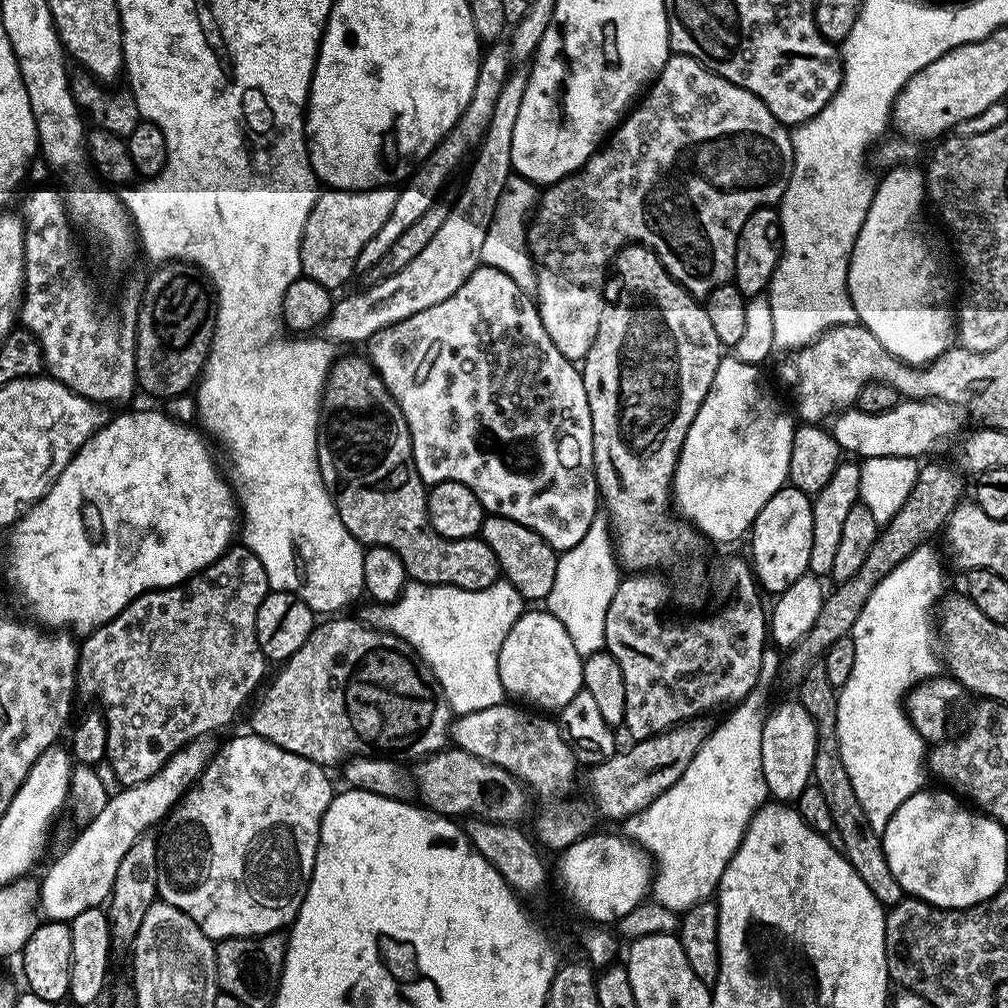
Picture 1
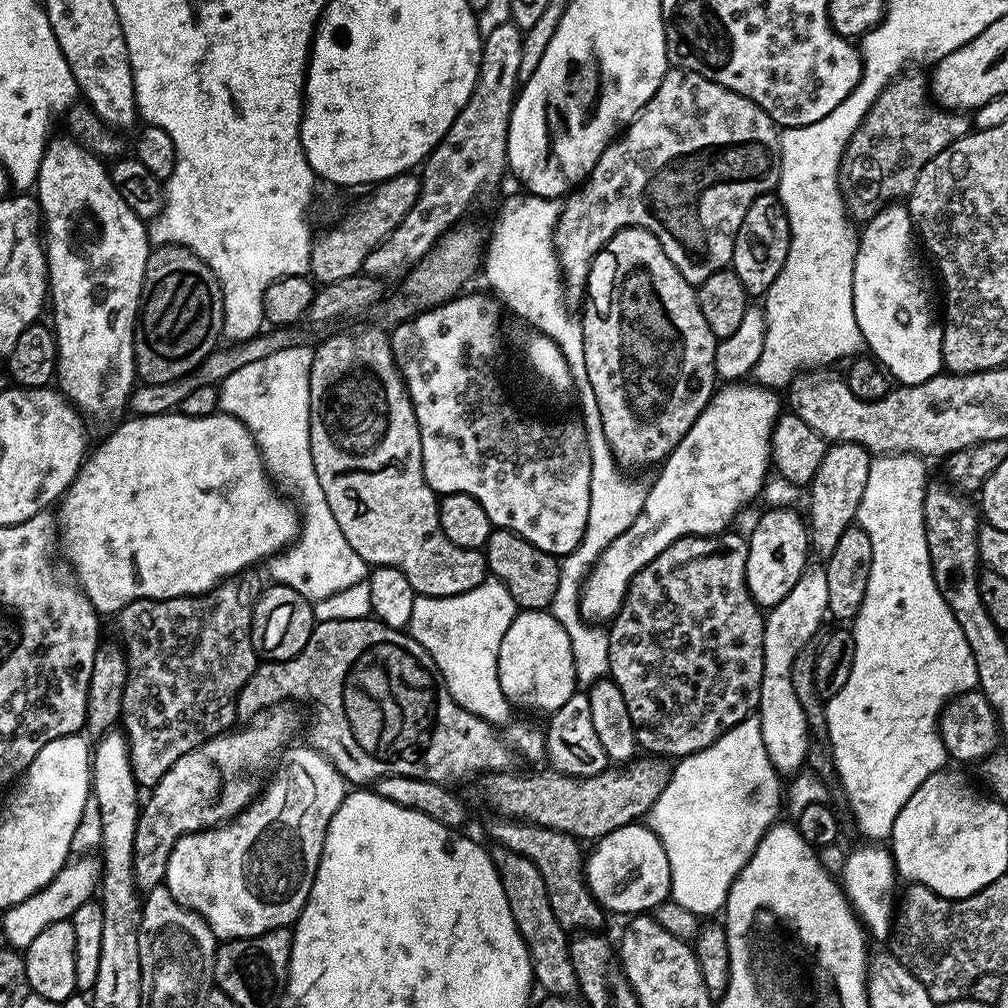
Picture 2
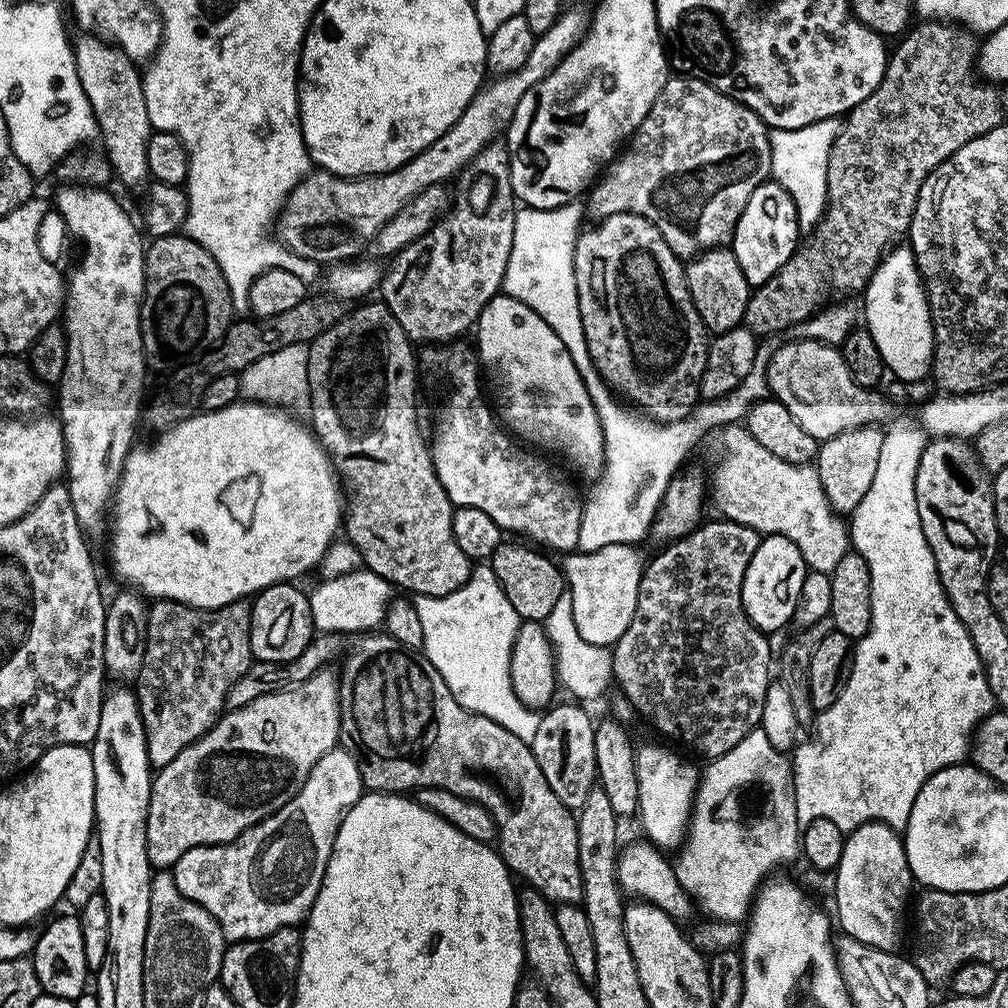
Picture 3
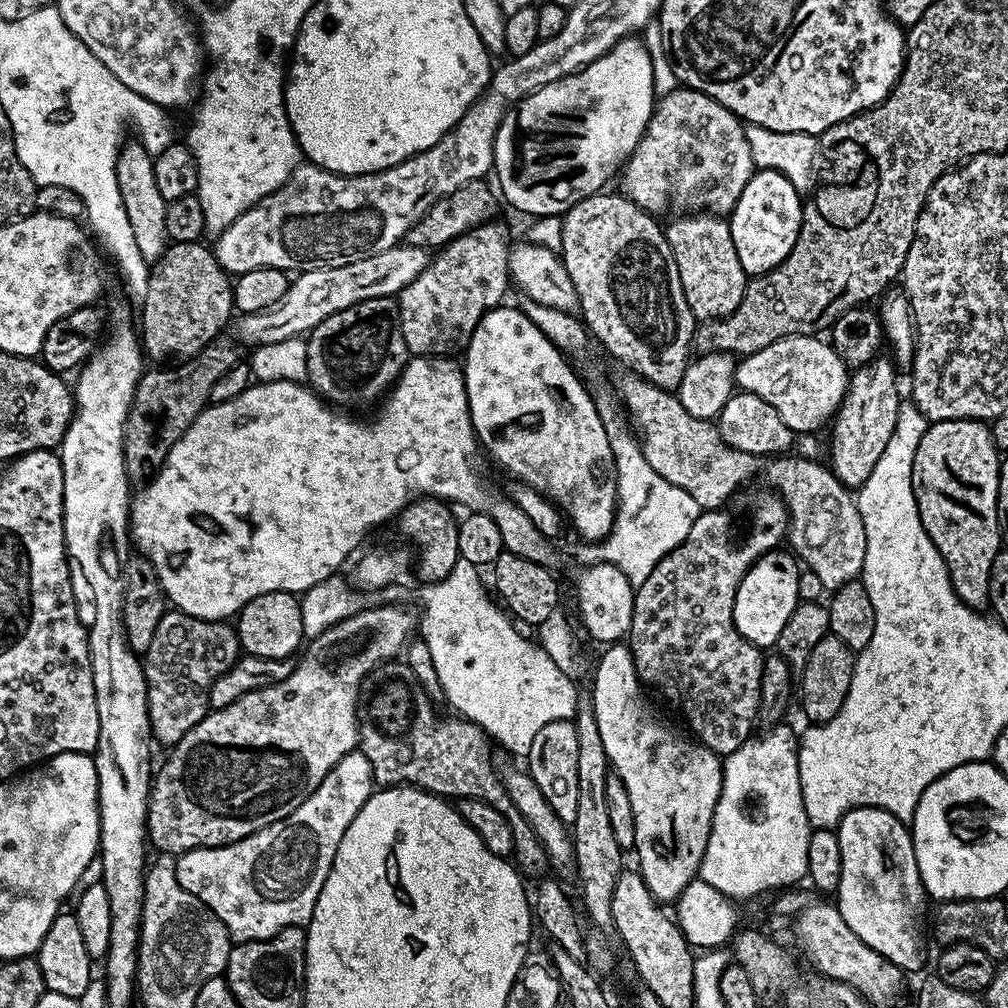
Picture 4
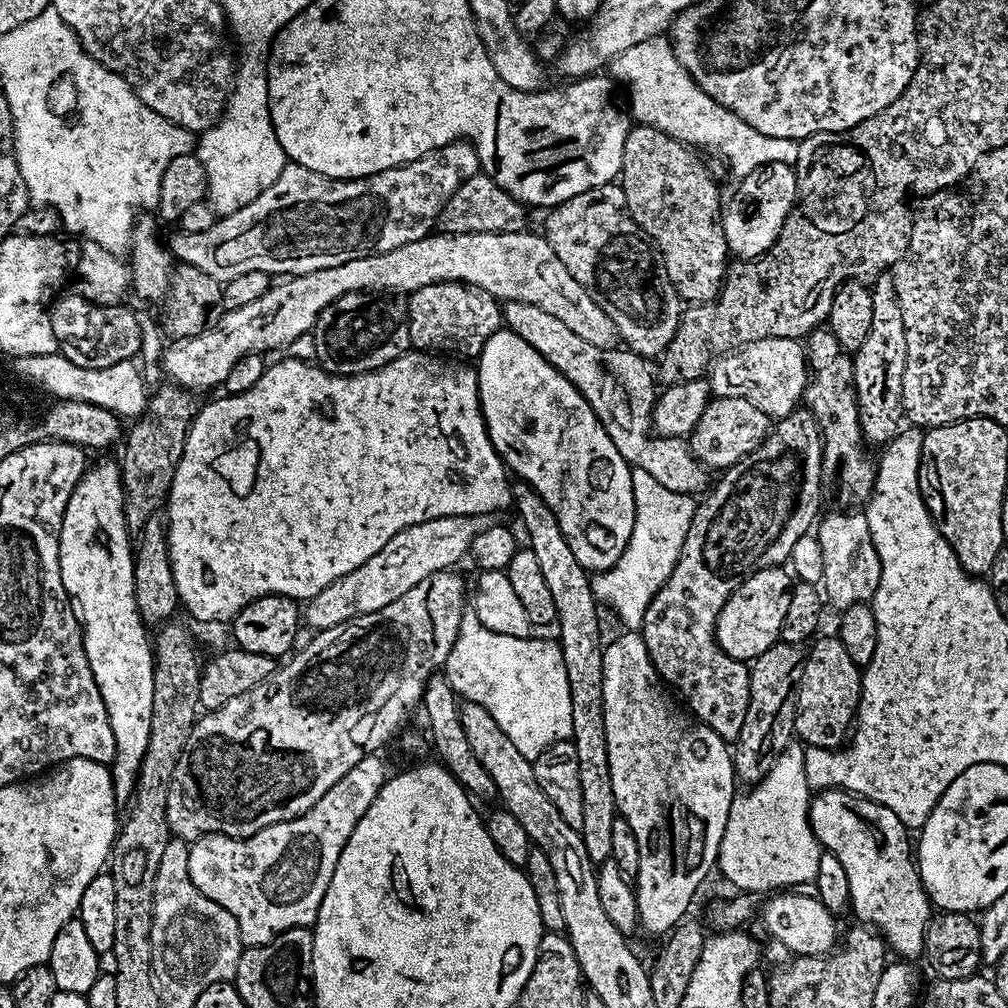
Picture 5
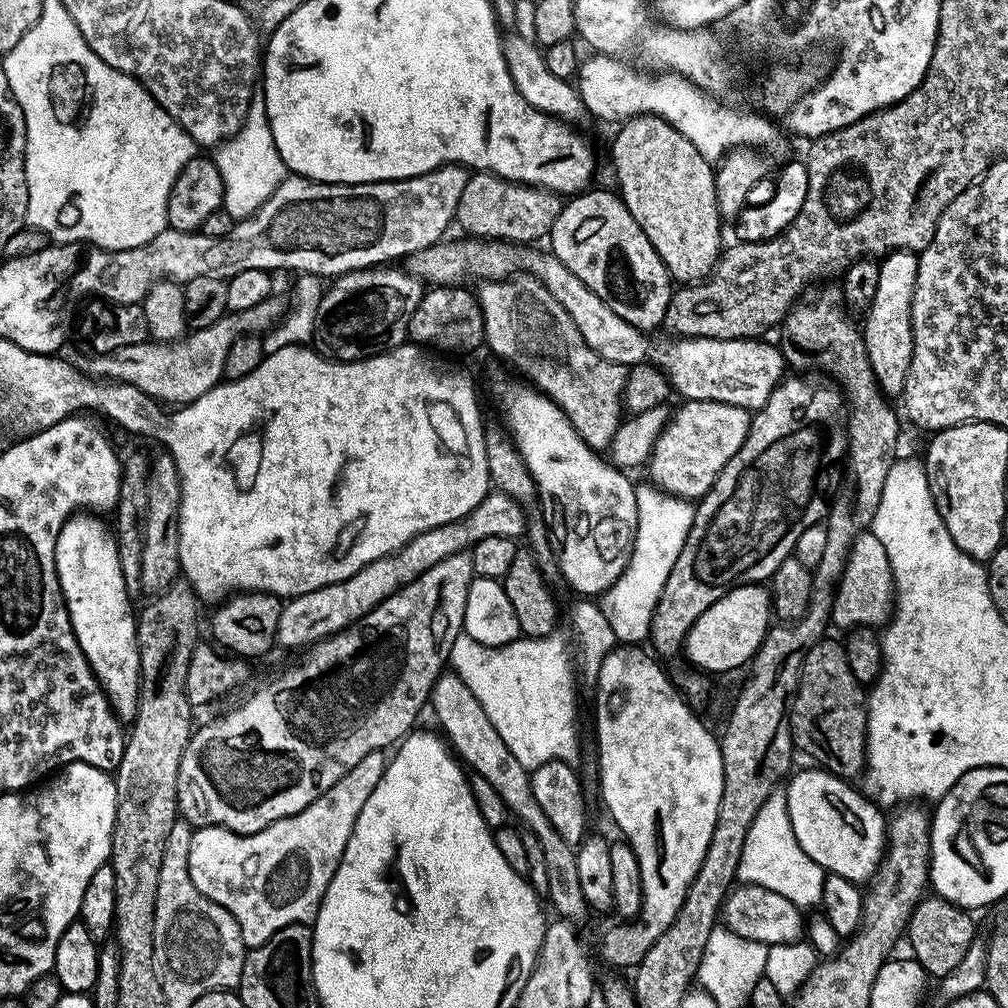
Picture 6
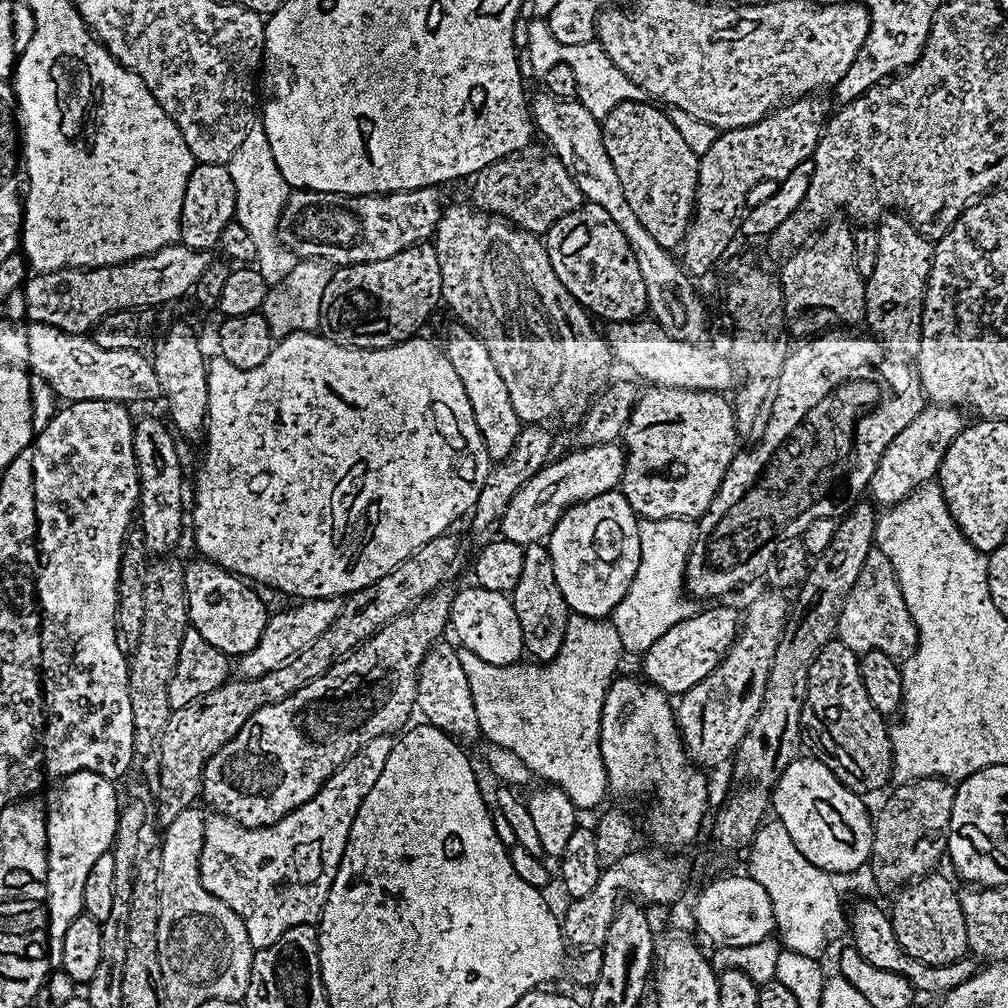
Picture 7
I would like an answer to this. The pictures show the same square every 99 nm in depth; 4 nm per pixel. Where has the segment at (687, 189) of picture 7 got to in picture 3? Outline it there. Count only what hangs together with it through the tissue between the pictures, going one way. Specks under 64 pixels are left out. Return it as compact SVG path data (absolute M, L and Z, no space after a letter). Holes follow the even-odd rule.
M727 247L711 248L709 252L700 253L687 265L686 275L690 298L709 333L729 332L744 324L750 285L746 282L746 274L742 274L742 266L738 266L738 258L734 258L731 250Z

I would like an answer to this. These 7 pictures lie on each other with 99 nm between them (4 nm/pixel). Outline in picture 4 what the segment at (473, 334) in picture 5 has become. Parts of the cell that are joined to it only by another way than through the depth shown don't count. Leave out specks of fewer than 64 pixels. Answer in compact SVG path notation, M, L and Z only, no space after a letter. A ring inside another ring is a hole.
M485 222L475 225L468 231L456 236L454 239L445 244L429 259L428 265L424 267L418 274L418 278L414 278L414 282L407 284L405 288L398 294L398 323L402 330L402 338L406 342L409 353L412 356L443 356L459 353L461 350L467 349L468 339L474 334L474 330L478 326L478 322L486 315L489 310L497 307L501 303L500 300L508 292L508 284L510 288L510 243L508 244L508 228L504 224L496 224L497 222Z

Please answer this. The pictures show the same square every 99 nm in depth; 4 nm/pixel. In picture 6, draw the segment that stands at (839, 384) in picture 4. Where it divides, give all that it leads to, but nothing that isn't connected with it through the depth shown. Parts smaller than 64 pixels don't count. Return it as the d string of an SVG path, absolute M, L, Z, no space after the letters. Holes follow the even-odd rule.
M672 338L665 348L656 352L655 363L664 373L667 383L672 384L684 395L685 401L713 400L730 406L738 406L749 410L758 410L770 398L777 384L786 376L784 355L775 343L767 344L764 338L749 338L746 340L711 340L710 338Z

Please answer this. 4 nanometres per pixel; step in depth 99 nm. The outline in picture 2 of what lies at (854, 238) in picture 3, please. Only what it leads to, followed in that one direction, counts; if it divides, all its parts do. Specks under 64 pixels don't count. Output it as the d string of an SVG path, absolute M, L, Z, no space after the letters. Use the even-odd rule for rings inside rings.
M908 75L897 76L878 94L842 154L840 190L853 221L867 222L889 204L907 197L926 162L970 131L969 117L967 120L963 111L940 107L930 95L929 81Z

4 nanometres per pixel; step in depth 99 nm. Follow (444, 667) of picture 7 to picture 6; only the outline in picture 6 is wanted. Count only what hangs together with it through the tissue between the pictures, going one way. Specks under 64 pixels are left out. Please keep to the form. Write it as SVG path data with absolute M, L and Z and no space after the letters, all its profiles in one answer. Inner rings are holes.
M445 671L436 679L430 697L430 712L431 708L437 722L440 723L439 731L446 737L451 751L469 769L472 767L496 791L497 798L521 820L519 823L538 838L542 854L546 857L547 899L552 899L553 906L560 911L557 913L563 919L580 922L584 915L589 915L590 909L584 901L582 882L578 882L576 848L566 843L562 834L558 834L558 830L554 830L550 818L546 818L542 806L538 806L529 769L524 768L522 762L514 758L514 754L510 754L510 746L502 742L502 734L498 734L498 730L494 730L494 722L486 718L482 702L478 702L478 698L470 694L470 686L466 686L466 682L462 682L462 678L456 676L455 672Z

